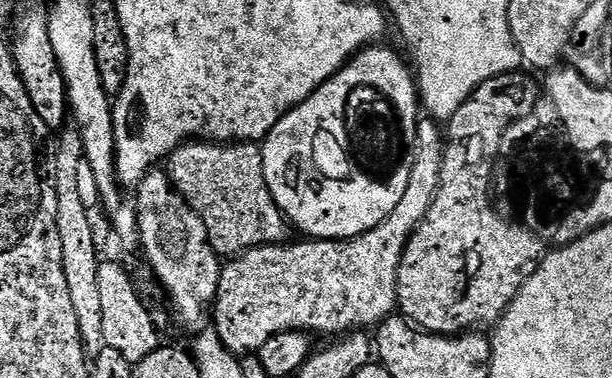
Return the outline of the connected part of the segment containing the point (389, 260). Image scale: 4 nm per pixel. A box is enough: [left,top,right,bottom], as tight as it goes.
[214,177,437,357]

